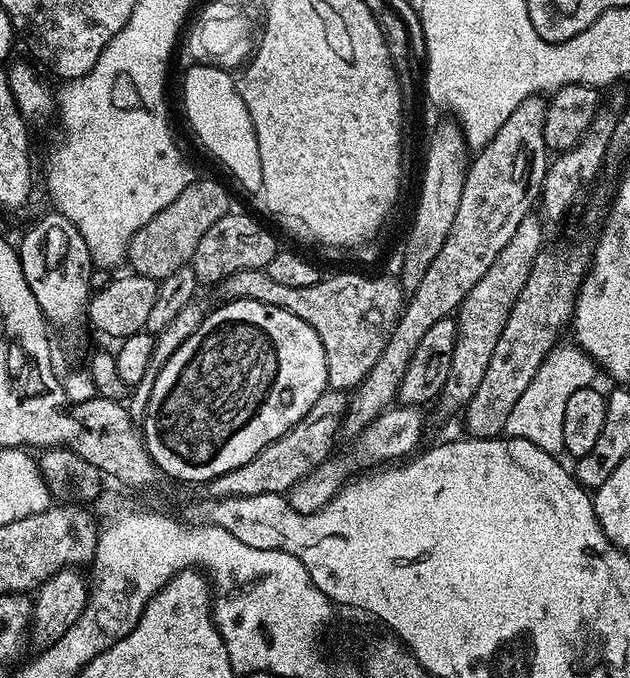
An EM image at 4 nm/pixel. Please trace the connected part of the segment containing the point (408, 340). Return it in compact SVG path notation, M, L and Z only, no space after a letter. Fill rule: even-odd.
M543 95L526 98L518 110L514 110L514 114L502 122L498 134L494 134L490 143L471 157L457 216L446 234L442 248L430 262L418 286L407 297L378 362L374 362L366 379L351 389L342 425L345 433L363 432L379 412L383 412L396 400L402 374L406 374L406 366L414 350L418 350L422 334L426 334L434 322L449 319L459 309L466 294L470 294L470 290L482 282L482 274L494 266L494 258L498 258L506 242L510 242L522 218L526 218L537 207L550 163L550 149L544 141L545 111L546 100Z

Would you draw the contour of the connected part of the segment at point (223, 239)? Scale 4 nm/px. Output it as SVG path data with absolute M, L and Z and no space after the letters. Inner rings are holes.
M229 210L222 218L218 218L218 222L214 222L214 226L210 226L210 230L206 230L206 234L202 234L192 255L190 267L201 285L216 286L238 270L264 269L277 250L275 238L254 217Z

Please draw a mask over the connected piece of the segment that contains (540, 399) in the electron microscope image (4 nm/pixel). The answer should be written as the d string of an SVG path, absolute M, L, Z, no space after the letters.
M561 342L553 348L544 365L534 374L530 386L522 393L522 398L514 402L514 410L510 410L510 418L506 418L503 430L505 437L522 438L526 442L534 442L551 456L559 457L564 452L562 442L562 417L566 415L566 401L574 390L582 390L593 383L598 373L598 365L587 352L583 352L575 343Z

